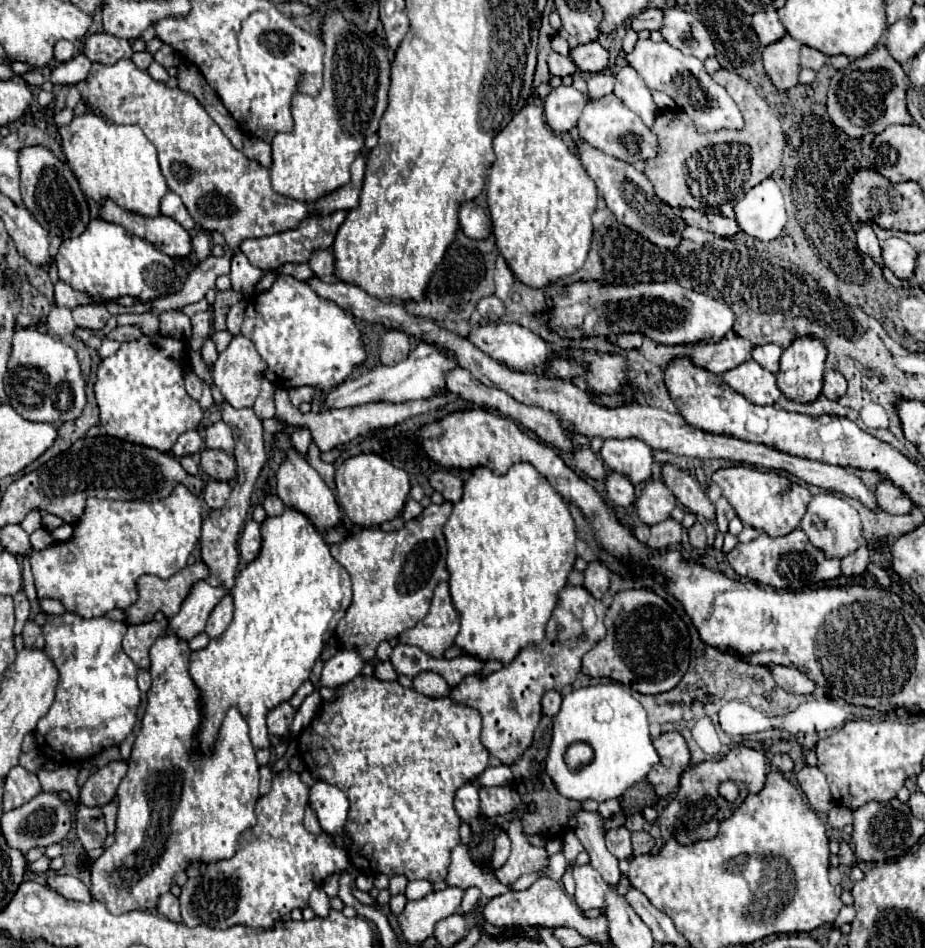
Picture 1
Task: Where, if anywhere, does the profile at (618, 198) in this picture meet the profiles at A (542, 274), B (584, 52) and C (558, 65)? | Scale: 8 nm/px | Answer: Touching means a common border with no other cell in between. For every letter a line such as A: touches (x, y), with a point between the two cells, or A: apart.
A: touches (587, 173)
B: apart
C: apart

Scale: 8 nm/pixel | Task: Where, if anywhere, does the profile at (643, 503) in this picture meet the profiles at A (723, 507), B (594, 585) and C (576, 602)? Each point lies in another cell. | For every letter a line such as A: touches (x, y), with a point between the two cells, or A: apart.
A: apart
B: apart
C: apart

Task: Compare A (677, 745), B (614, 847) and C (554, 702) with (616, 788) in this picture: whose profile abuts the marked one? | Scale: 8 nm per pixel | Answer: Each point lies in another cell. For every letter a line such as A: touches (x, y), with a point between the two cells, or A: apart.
A: touches (658, 758)
B: apart
C: touches (560, 704)

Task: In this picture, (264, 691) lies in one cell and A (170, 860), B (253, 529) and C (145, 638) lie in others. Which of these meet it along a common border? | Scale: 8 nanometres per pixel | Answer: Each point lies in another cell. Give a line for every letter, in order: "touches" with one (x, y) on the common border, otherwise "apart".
A: touches (222, 720)
B: touches (260, 547)
C: apart

